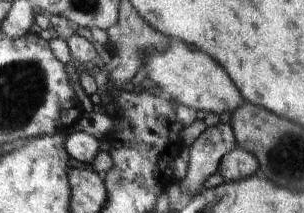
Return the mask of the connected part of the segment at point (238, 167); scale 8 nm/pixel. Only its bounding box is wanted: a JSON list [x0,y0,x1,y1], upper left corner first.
[218,147,261,181]

